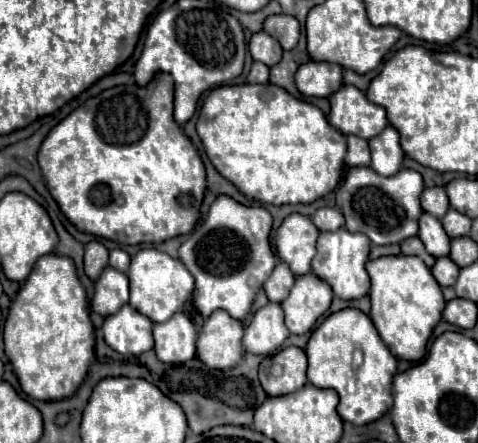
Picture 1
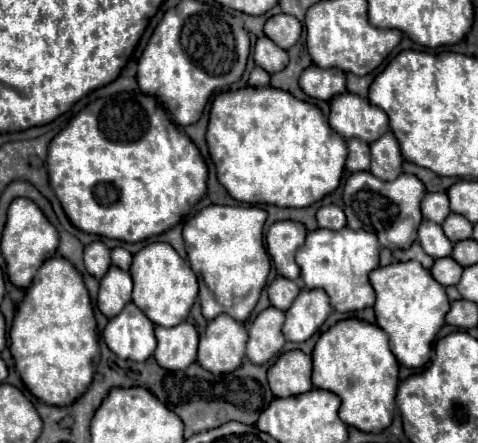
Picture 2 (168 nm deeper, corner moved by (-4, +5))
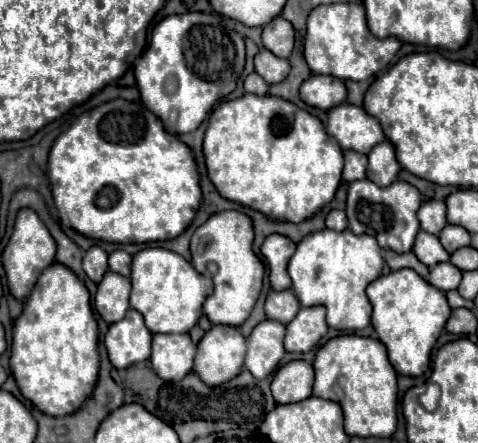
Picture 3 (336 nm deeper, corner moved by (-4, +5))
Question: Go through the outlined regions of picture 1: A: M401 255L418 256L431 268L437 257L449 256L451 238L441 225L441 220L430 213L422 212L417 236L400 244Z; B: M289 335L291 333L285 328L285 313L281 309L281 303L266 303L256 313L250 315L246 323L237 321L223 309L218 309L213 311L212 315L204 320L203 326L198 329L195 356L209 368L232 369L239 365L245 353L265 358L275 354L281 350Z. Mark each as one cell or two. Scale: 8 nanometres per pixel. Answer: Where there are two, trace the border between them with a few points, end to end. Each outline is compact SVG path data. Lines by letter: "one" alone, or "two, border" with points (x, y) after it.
A: two, border (417, 236), (424, 247), (436, 257)
B: two, border (244, 323), (242, 347), (246, 352)

